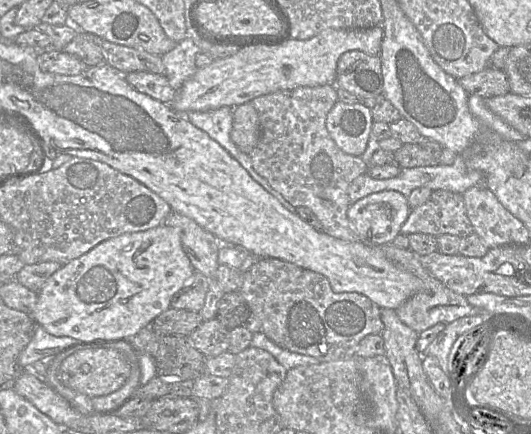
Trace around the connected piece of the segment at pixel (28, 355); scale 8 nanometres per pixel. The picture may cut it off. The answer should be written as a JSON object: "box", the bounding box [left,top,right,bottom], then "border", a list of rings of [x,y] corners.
{"box":[19,325,78,368],"border":[[[37,325],[31,341],[19,356],[19,365],[22,368],[32,367],[36,361],[59,354],[77,343],[78,340],[71,337],[51,335],[42,326]]]}

